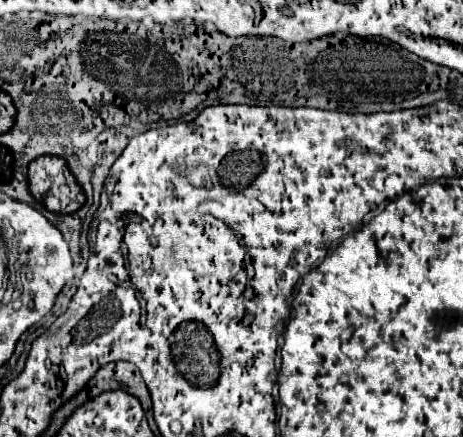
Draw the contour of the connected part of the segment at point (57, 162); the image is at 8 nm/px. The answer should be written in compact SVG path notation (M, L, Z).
M37 157L29 163L27 179L31 195L53 213L75 213L85 203L83 189L59 157Z

